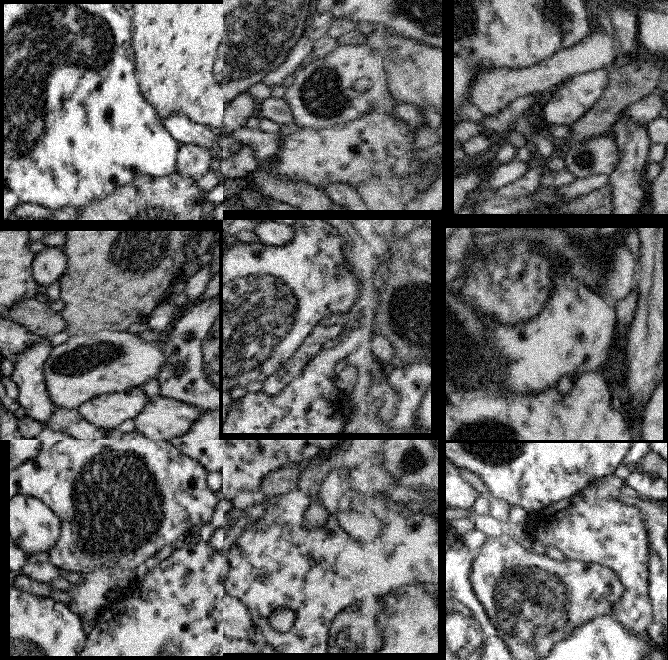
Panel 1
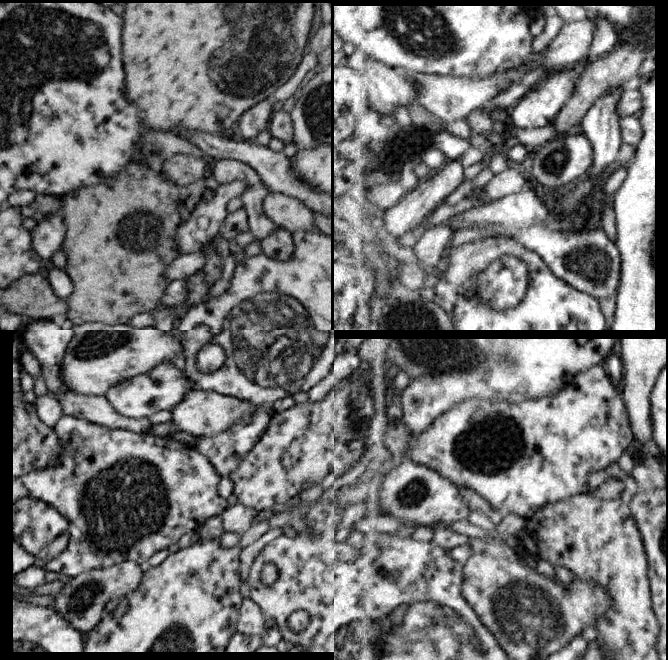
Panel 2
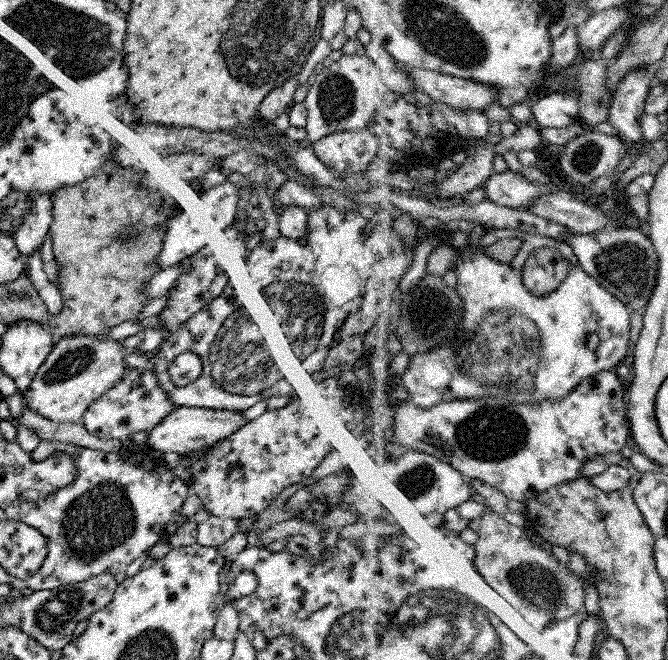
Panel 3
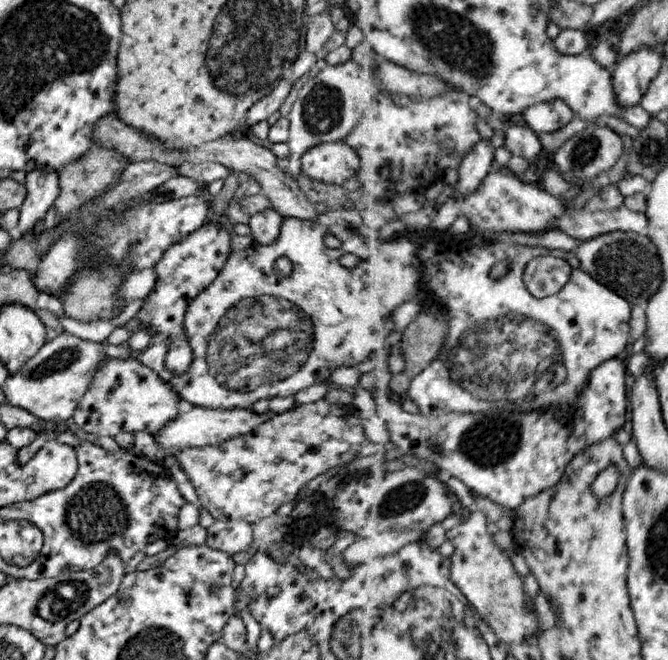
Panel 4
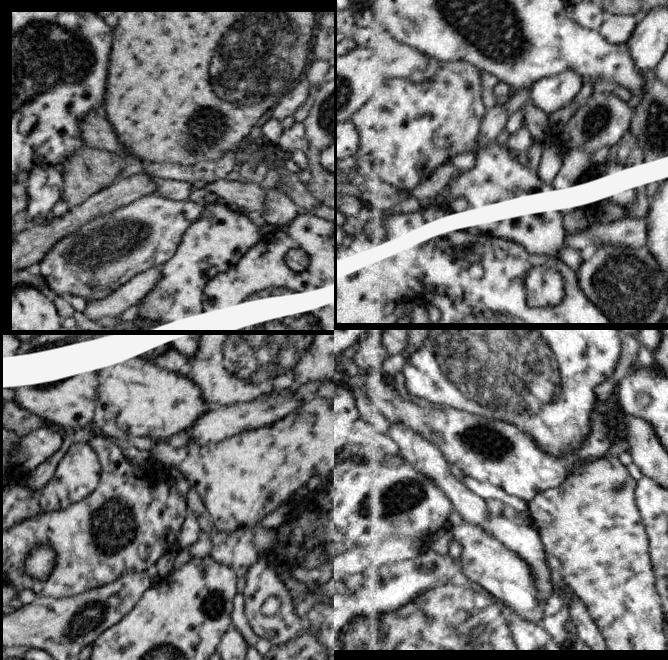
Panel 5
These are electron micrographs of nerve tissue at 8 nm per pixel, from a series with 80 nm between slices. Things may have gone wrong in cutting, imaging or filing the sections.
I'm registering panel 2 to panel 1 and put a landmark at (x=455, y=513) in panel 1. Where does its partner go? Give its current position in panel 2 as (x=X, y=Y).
(x=449, y=524)

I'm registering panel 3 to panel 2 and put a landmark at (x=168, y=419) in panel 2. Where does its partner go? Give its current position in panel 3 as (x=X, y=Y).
(x=140, y=437)

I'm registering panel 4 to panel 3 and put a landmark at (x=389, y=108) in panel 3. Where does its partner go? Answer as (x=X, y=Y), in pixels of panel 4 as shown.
(x=379, y=117)

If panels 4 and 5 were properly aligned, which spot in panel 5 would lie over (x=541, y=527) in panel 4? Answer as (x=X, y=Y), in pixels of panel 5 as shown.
(x=555, y=520)

